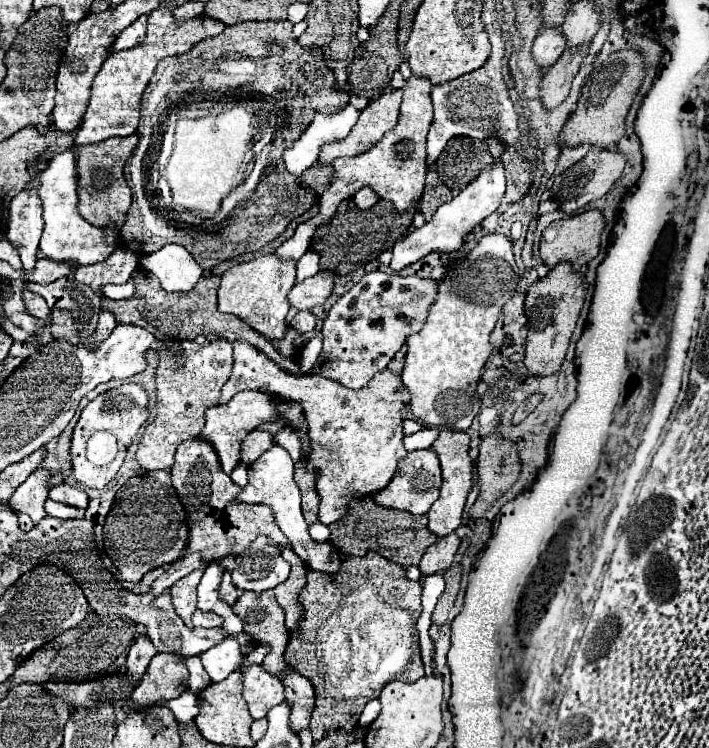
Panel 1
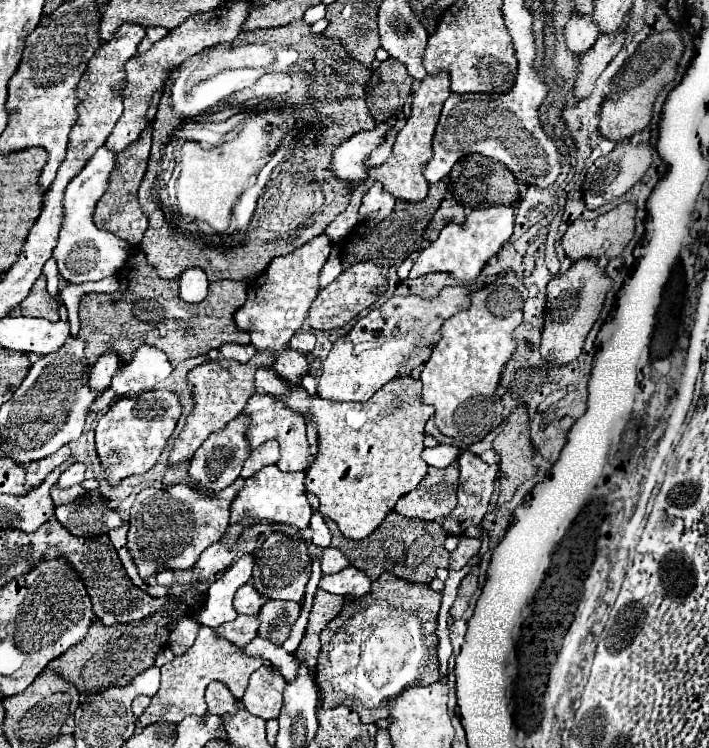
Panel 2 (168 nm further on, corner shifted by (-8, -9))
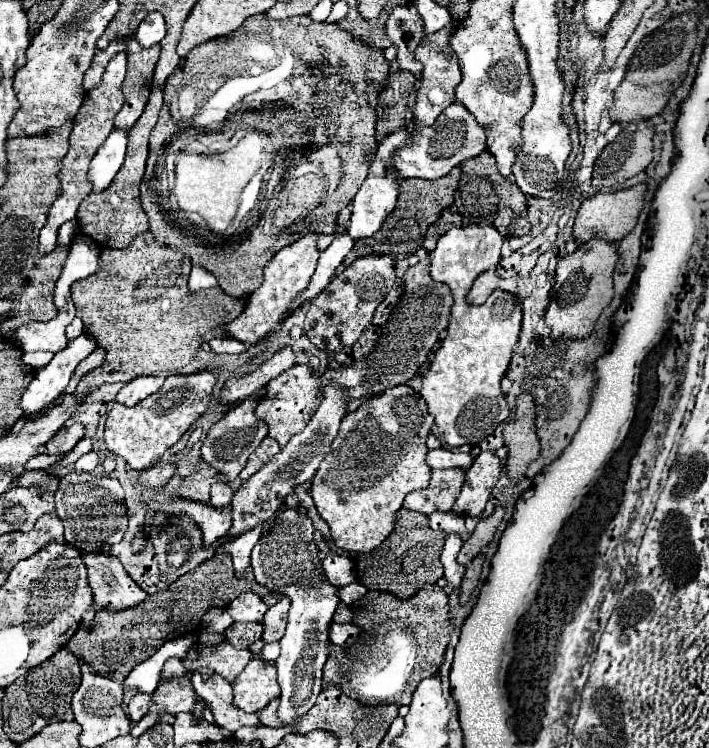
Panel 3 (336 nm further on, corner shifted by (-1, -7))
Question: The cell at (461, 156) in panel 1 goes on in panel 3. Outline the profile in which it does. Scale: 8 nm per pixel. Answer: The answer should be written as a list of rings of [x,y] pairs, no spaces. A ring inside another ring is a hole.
[[[487,150],[481,152],[477,158],[467,160],[467,164],[461,164],[461,170],[463,174],[453,206],[457,206],[457,212],[461,216],[465,216],[467,224],[491,224],[505,238],[521,238],[531,232],[531,222],[527,218],[527,196],[515,182],[505,180],[499,174],[495,158]]]

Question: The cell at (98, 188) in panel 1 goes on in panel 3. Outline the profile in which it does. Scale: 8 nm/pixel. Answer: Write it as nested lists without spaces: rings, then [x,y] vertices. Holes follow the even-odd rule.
[[[153,86],[149,102],[145,106],[145,112],[135,122],[135,126],[129,132],[129,146],[127,146],[127,158],[123,168],[113,178],[111,186],[103,192],[91,192],[79,206],[77,220],[79,220],[79,232],[85,236],[91,236],[95,244],[109,246],[109,248],[127,248],[131,240],[143,232],[149,230],[149,218],[141,208],[139,200],[139,184],[143,180],[145,162],[147,162],[147,150],[149,150],[149,132],[153,130],[159,110],[163,106],[163,86]]]

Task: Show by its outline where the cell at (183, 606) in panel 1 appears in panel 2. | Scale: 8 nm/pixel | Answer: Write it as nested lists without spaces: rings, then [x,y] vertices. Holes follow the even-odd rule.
[[[200,628],[194,646],[182,654],[176,656],[170,664],[162,666],[162,680],[160,680],[160,690],[152,696],[150,706],[138,716],[136,720],[136,730],[140,732],[144,726],[166,720],[178,724],[190,714],[204,714],[204,690],[212,680],[220,680],[228,686],[228,690],[236,696],[242,698],[248,686],[248,678],[254,670],[262,666],[262,658],[250,658],[236,650],[234,644],[230,644],[224,638],[214,636],[212,628]]]

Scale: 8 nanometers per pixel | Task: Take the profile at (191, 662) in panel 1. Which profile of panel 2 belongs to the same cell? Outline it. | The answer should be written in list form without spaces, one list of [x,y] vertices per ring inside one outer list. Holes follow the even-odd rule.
[[[210,682],[206,688],[206,704],[208,712],[222,716],[222,714],[232,714],[234,712],[234,702],[236,698],[232,692],[222,684],[222,682]]]

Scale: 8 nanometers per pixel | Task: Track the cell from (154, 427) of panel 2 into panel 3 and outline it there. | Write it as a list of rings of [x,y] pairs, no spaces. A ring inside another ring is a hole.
[[[201,370],[195,374],[169,374],[159,392],[151,394],[133,408],[115,404],[107,416],[103,432],[107,450],[117,458],[127,460],[135,470],[149,468],[189,430],[189,426],[203,412],[207,412],[207,404],[211,400],[215,384],[217,374],[213,374],[211,370]]]

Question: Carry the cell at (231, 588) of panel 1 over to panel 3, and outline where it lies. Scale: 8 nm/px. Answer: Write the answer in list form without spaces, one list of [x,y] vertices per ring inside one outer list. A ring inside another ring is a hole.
[[[245,592],[243,596],[239,596],[239,600],[231,602],[231,608],[227,608],[235,622],[263,622],[267,610],[267,604],[253,592]]]

